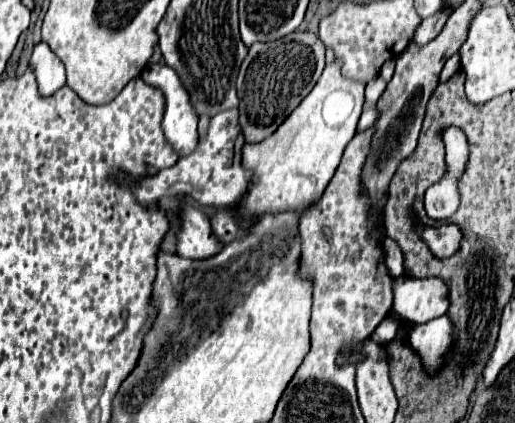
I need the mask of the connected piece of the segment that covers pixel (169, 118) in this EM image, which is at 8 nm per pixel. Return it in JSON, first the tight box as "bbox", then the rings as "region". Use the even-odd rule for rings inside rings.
{"bbox":[141,63,197,155],"region":[[[153,63],[153,65],[147,65],[141,73],[143,81],[161,89],[163,95],[165,95],[165,117],[163,117],[163,133],[165,133],[165,139],[171,143],[171,147],[179,153],[179,155],[187,155],[195,149],[197,145],[197,113],[195,113],[195,107],[191,103],[191,97],[187,93],[187,89],[183,87],[179,75],[175,73],[175,69],[167,67],[167,65],[161,65],[161,63]]]}

